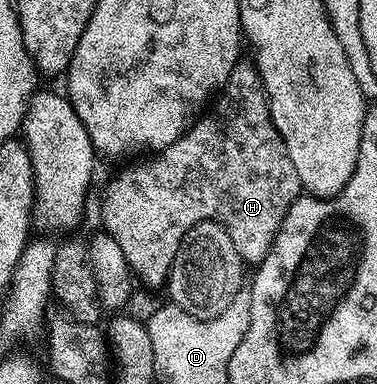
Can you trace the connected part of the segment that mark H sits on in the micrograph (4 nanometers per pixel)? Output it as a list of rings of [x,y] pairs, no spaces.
[[[247,59],[237,61],[230,79],[211,108],[193,121],[178,140],[170,143],[170,147],[159,150],[148,159],[148,165],[132,165],[109,183],[100,217],[104,220],[103,232],[122,247],[122,255],[126,255],[133,278],[152,289],[159,285],[161,288],[167,282],[174,255],[178,255],[180,240],[190,227],[203,221],[221,225],[230,235],[241,259],[249,266],[259,266],[278,235],[286,211],[302,193],[298,171],[294,171],[294,163],[290,163],[290,155],[286,155],[286,147],[270,119],[260,72]]]

